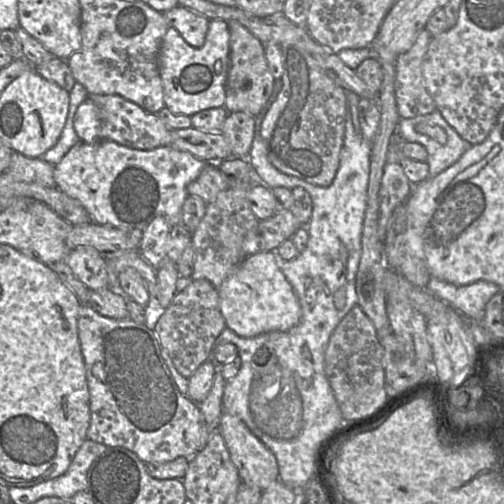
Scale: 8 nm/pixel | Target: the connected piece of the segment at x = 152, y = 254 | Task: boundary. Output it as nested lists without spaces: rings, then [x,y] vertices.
[[[159,216],[143,230],[139,251],[154,268],[166,260],[166,245],[171,227],[167,219]]]

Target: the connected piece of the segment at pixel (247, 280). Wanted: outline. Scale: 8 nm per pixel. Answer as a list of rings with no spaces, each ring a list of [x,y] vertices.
[[[274,251],[259,252],[246,257],[238,265],[235,271],[224,281],[224,283],[218,289],[218,291],[220,297],[220,311],[225,319],[226,328],[229,328],[240,337],[250,338],[250,337],[261,335],[263,333],[272,332],[272,331],[282,331],[282,332],[288,331],[293,327],[295,327],[300,322],[301,306],[292,285],[287,280],[287,278],[285,277],[285,275],[281,270],[283,262],[287,262],[287,261],[283,261],[282,258]]]

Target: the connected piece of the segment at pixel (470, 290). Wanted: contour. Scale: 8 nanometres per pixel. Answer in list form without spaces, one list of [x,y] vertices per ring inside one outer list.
[[[434,276],[430,277],[426,289],[473,321],[482,320],[488,301],[500,291],[496,284],[484,280],[468,285],[453,285]]]

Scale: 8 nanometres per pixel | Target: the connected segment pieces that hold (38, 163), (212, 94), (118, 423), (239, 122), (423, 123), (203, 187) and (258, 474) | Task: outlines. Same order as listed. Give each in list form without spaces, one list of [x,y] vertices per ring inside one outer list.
[[[12,152],[13,156],[7,170],[15,180],[31,182],[35,181],[48,187],[56,187],[53,176],[54,165],[40,158],[30,158],[18,152]]]
[[[220,19],[210,20],[205,42],[200,47],[192,47],[184,40],[176,28],[169,27],[160,45],[158,67],[163,86],[165,107],[172,113],[192,116],[210,108],[223,107],[230,67],[230,32],[228,22]]]
[[[80,305],[78,336],[90,393],[90,425],[87,439],[108,447],[123,447],[145,463],[166,463],[178,457],[192,457],[209,439],[199,404],[182,393],[170,370],[176,370],[154,331],[131,318],[105,317],[88,305]]]
[[[231,112],[219,131],[223,133],[232,153],[236,157],[246,157],[255,138],[256,119],[244,112]]]
[[[437,109],[427,115],[401,119],[399,123],[399,133],[405,141],[417,142],[426,148],[426,162],[429,165],[429,177],[435,177],[444,171],[458,161],[460,157],[472,147],[471,143],[461,138],[461,136],[446,122]]]
[[[208,165],[198,178],[187,186],[187,192],[190,196],[198,196],[209,203],[214,201],[220,192],[229,189],[238,181],[241,180],[234,180],[216,166]]]
[[[222,414],[218,431],[242,483],[258,486],[264,491],[279,480],[275,455],[241,419]]]

